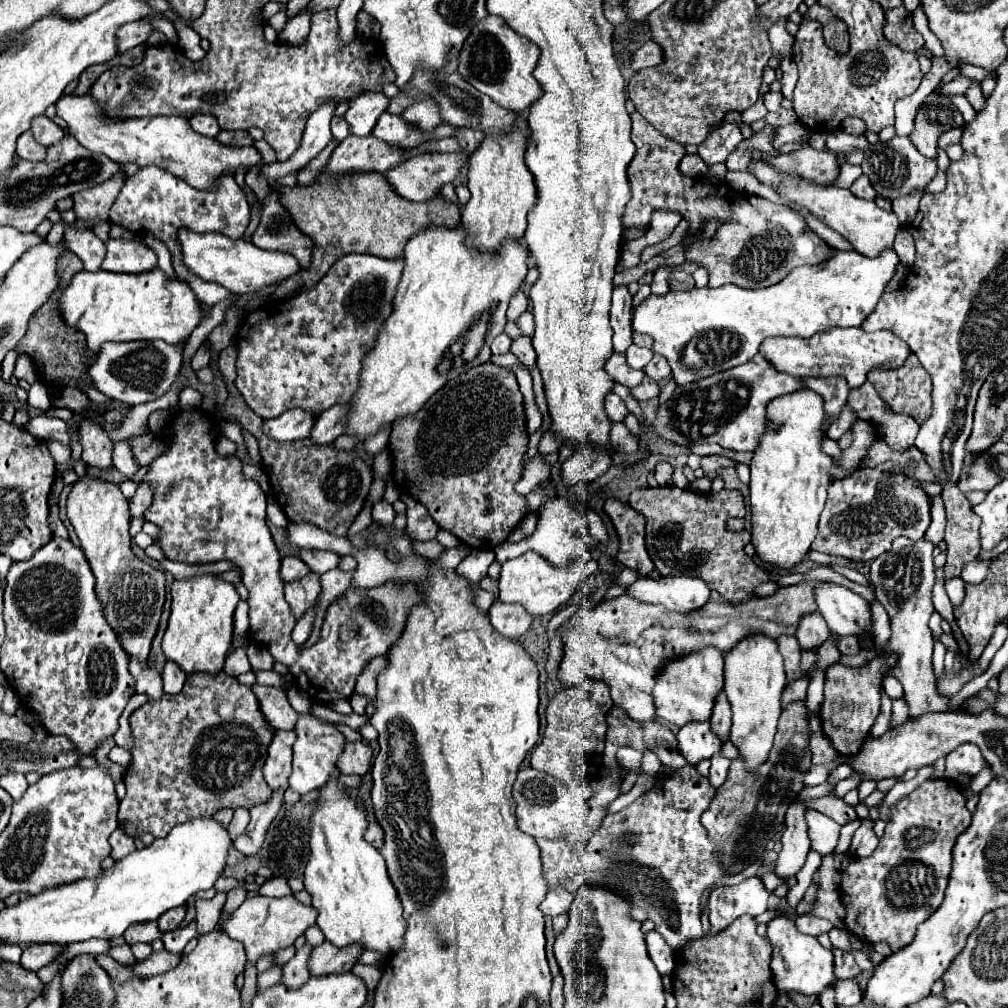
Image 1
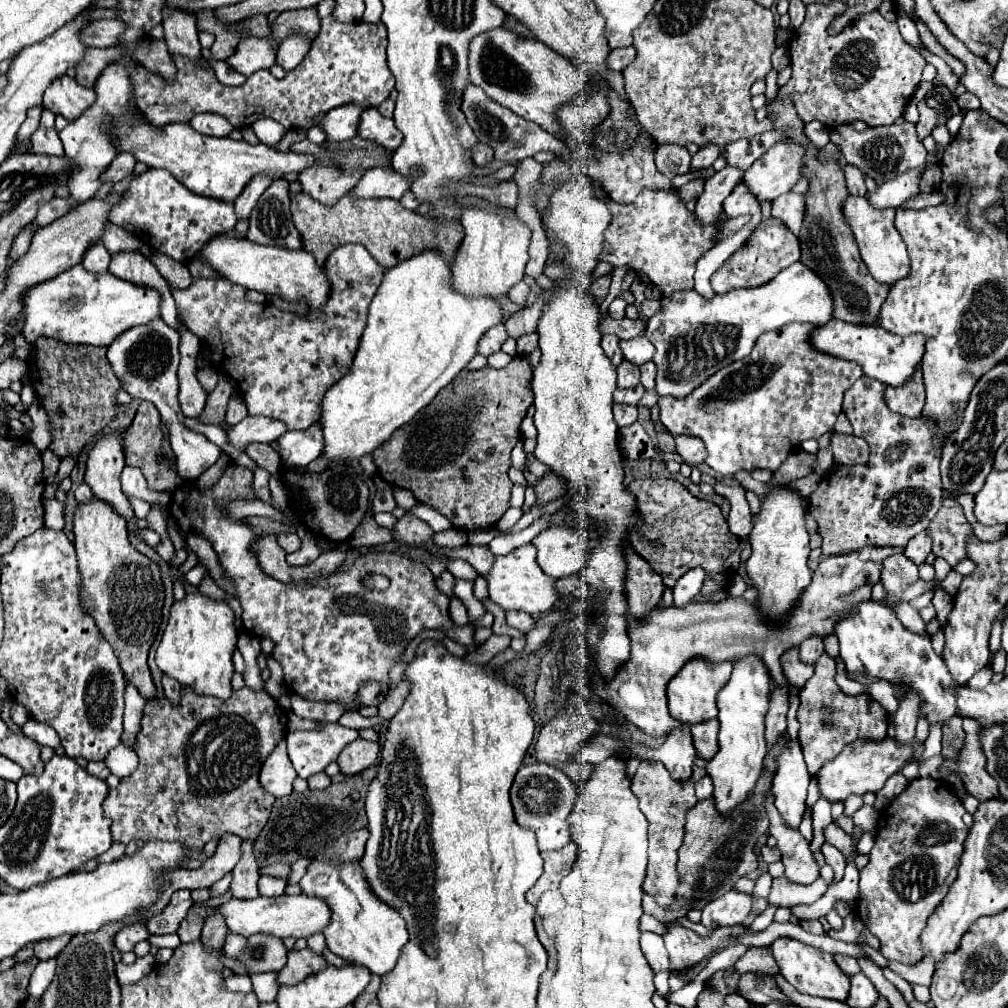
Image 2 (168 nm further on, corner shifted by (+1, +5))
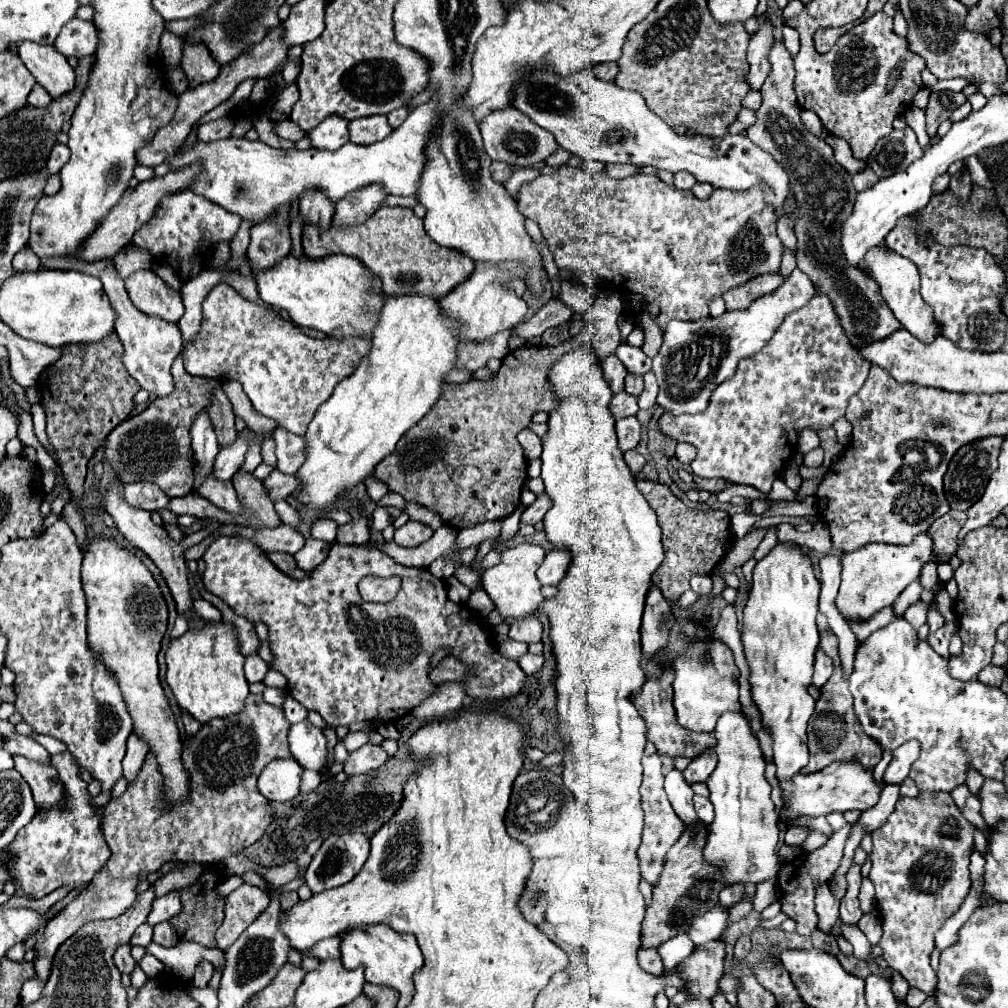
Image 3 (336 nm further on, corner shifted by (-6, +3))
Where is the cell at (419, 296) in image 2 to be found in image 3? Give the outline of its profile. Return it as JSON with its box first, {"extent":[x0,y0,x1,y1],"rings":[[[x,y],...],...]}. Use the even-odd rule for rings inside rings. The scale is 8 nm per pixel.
{"extent":[294,294,464,508],"rings":[[[424,294],[386,296],[384,308],[380,310],[380,320],[372,330],[370,352],[362,358],[354,374],[344,378],[334,388],[332,396],[324,404],[320,404],[312,422],[308,424],[308,432],[304,436],[308,444],[308,454],[306,462],[296,474],[302,480],[304,488],[294,492],[304,508],[328,508],[342,490],[358,484],[368,474],[372,474],[374,466],[396,448],[396,442],[402,438],[402,434],[412,428],[420,418],[424,418],[424,414],[442,396],[442,386],[446,384],[444,376],[456,368],[462,328],[464,324],[460,324],[460,320],[452,320],[442,312],[436,298]]]}

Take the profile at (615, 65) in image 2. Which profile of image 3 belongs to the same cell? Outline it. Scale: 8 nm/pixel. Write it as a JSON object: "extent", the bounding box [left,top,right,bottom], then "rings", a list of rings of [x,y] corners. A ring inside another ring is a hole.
{"extent":[592,62,620,80],"rings":[[[604,62],[604,64],[598,64],[596,68],[592,68],[594,72],[596,72],[596,78],[600,78],[600,80],[614,80],[616,76],[618,76],[618,72],[620,72],[620,68],[618,68],[618,64],[616,62]]]}

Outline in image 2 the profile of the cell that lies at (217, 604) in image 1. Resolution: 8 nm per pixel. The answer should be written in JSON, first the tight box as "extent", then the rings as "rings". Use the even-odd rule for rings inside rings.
{"extent":[155,592,237,700],"rings":[[[201,592],[187,594],[185,600],[175,602],[161,644],[155,654],[155,662],[161,672],[175,678],[183,688],[191,688],[195,694],[209,694],[227,700],[233,692],[233,652],[237,642],[237,630],[233,626],[233,610],[225,602],[211,600]]]}

